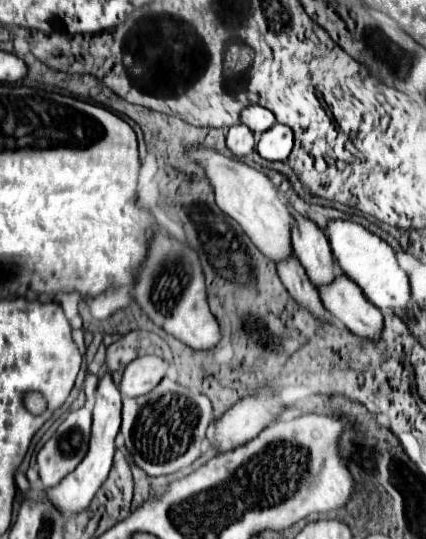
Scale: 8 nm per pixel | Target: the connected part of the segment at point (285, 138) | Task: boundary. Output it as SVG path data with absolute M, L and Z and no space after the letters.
M275 123L257 143L257 153L267 161L285 161L293 149L293 131L287 125Z

